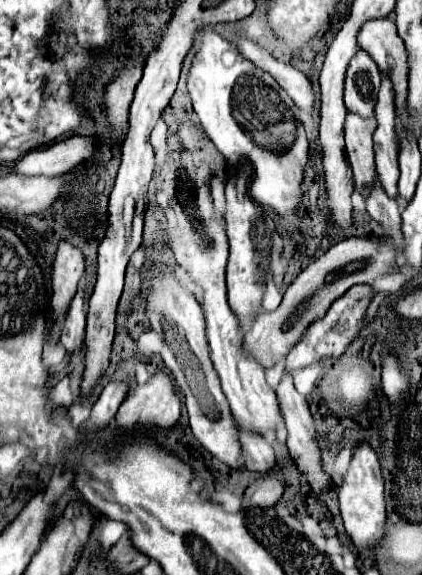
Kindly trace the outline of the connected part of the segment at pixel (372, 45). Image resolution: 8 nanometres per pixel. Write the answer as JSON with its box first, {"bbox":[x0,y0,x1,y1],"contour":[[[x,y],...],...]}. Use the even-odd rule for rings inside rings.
{"bbox":[358,17,406,117],"contour":[[[390,17],[366,21],[358,33],[358,45],[368,51],[368,55],[376,61],[380,71],[388,73],[394,89],[396,89],[396,113],[402,117],[406,113],[404,99],[406,99],[406,49],[396,33],[394,21]]]}

